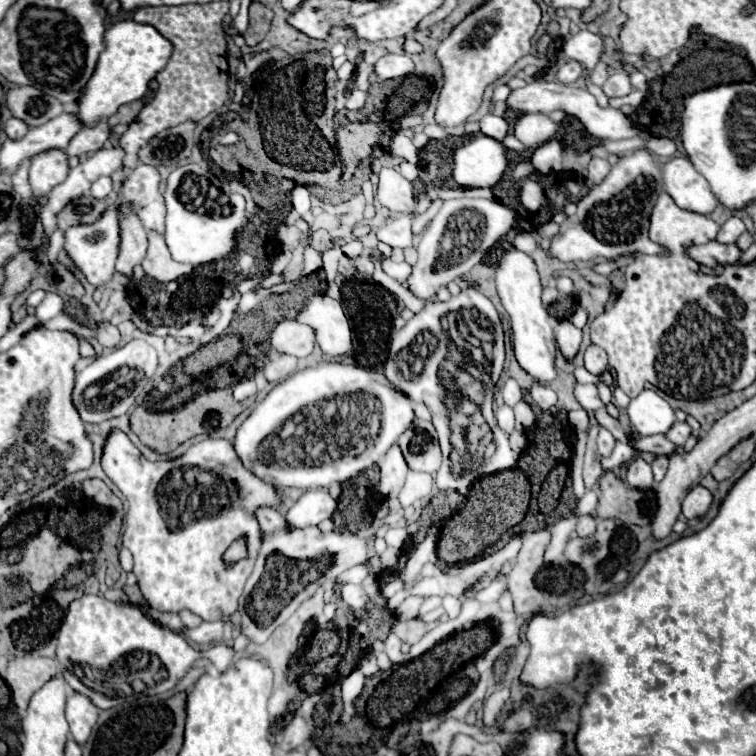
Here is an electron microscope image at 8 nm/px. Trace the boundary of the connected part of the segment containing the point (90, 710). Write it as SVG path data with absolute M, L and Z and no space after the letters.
M79 692L69 694L67 706L65 706L65 718L69 722L71 736L75 738L77 744L83 746L87 742L87 736L91 734L97 722L97 714L99 714L99 708L87 696Z

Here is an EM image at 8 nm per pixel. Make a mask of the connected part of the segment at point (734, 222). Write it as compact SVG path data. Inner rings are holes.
M731 216L731 218L721 226L721 230L719 230L719 234L717 234L717 240L723 242L723 244L731 244L731 242L735 242L743 232L745 232L743 220L737 218L737 216Z

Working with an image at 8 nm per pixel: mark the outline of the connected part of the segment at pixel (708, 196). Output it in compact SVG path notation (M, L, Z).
M687 156L673 158L663 166L663 182L667 194L683 210L709 216L719 204L707 180L693 168Z

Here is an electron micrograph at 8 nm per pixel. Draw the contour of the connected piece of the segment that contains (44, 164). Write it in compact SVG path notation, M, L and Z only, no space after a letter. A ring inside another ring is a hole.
M51 150L35 156L29 166L29 184L33 188L33 196L47 196L57 184L61 184L69 174L67 156L63 150Z

